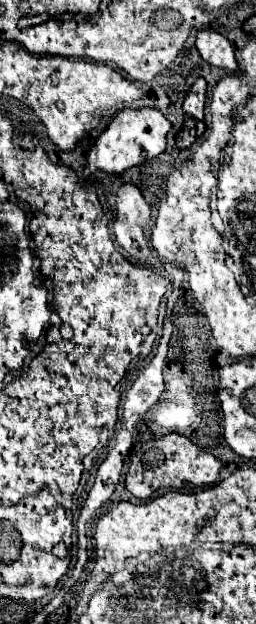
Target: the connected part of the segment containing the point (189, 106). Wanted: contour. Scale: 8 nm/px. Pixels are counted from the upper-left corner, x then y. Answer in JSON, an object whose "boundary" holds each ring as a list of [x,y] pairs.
{"boundary":[[[198,78],[184,100],[184,112],[196,120],[204,120],[204,104],[206,104],[206,80]]]}

